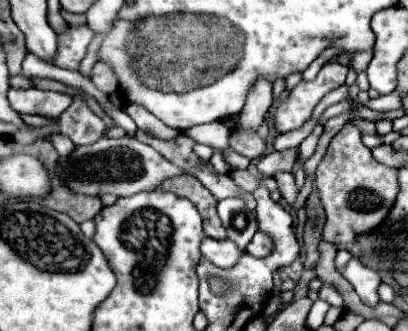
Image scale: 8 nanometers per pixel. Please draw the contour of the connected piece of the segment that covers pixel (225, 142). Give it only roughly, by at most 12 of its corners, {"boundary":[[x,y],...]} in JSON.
{"boundary":[[197,125],[185,131],[193,141],[229,149],[227,125]]}

